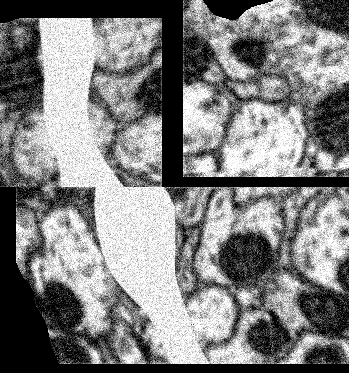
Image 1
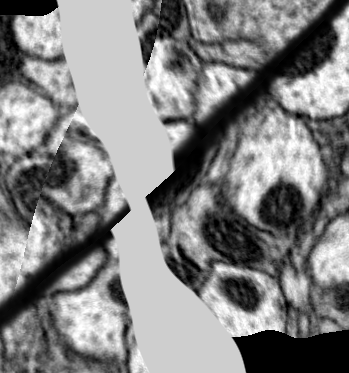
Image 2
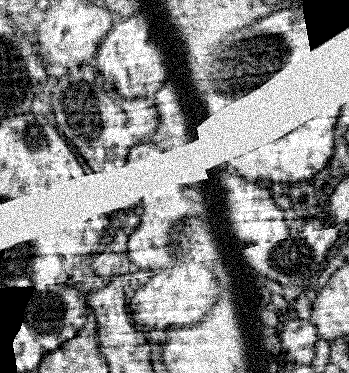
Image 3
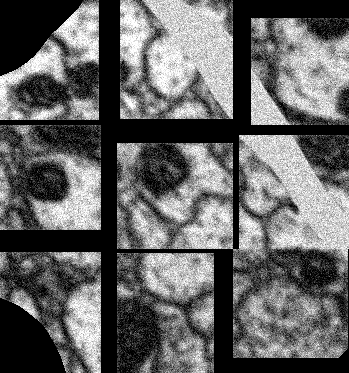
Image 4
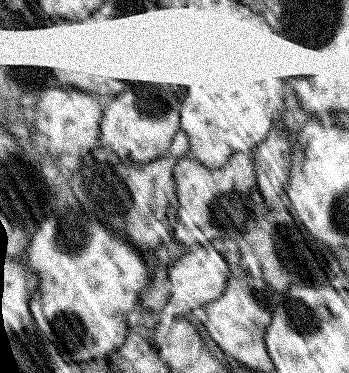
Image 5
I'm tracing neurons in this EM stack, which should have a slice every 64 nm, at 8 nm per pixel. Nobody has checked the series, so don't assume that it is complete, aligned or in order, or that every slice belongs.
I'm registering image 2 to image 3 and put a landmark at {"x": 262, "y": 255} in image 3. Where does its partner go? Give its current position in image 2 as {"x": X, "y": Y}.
{"x": 255, "y": 204}

